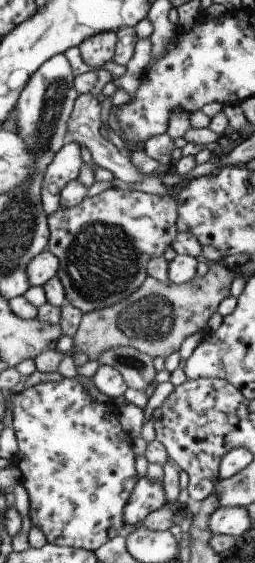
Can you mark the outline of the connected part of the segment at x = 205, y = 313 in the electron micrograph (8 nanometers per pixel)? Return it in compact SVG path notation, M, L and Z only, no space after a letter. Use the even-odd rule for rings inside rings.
M208 263L207 272L203 277L195 276L184 284L174 284L169 281L160 282L147 275L143 285L125 300L118 304L84 314L81 325L75 334L73 350L85 352L89 359L98 361L103 352L117 347L134 347L137 351L155 357L166 357L173 351L178 351L179 345L185 337L197 331L205 331L209 316L216 311L222 299L230 295L230 285L235 277L227 266L222 263Z

